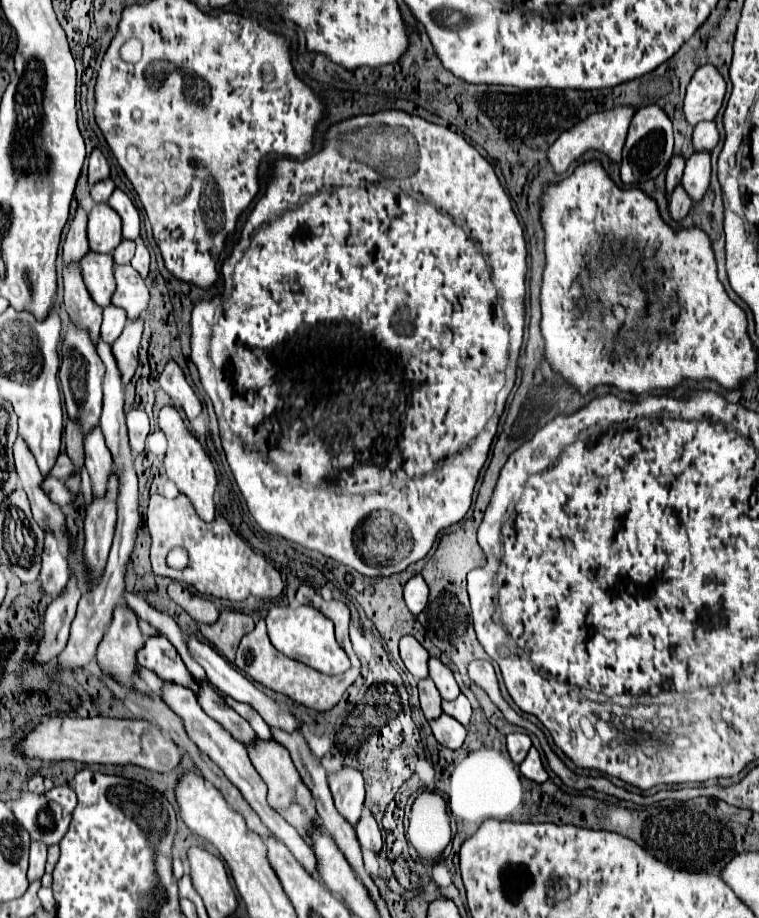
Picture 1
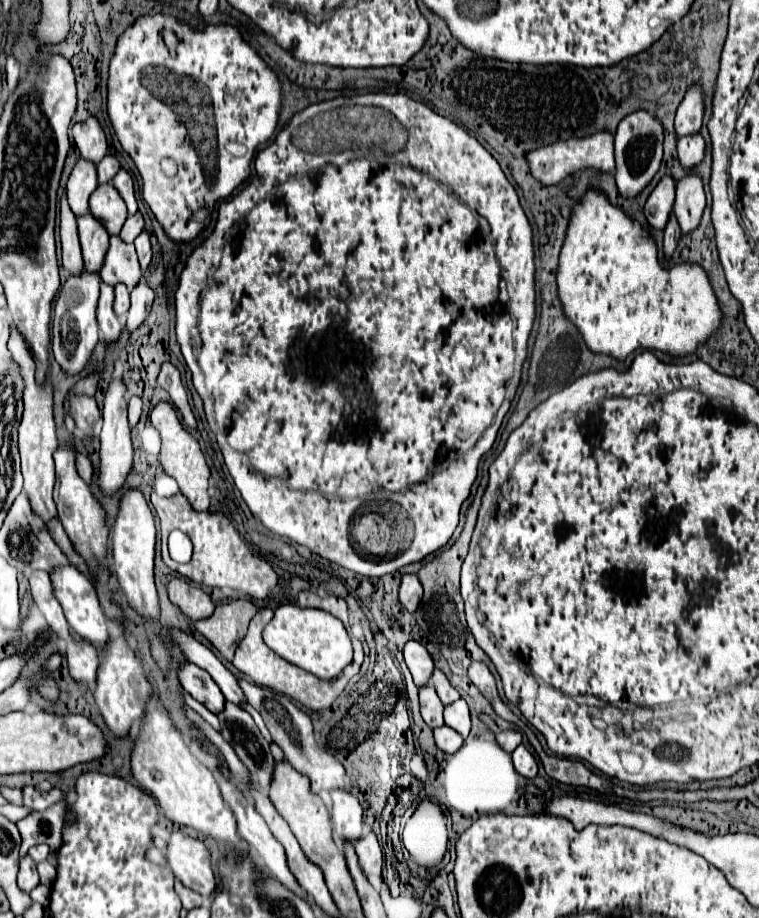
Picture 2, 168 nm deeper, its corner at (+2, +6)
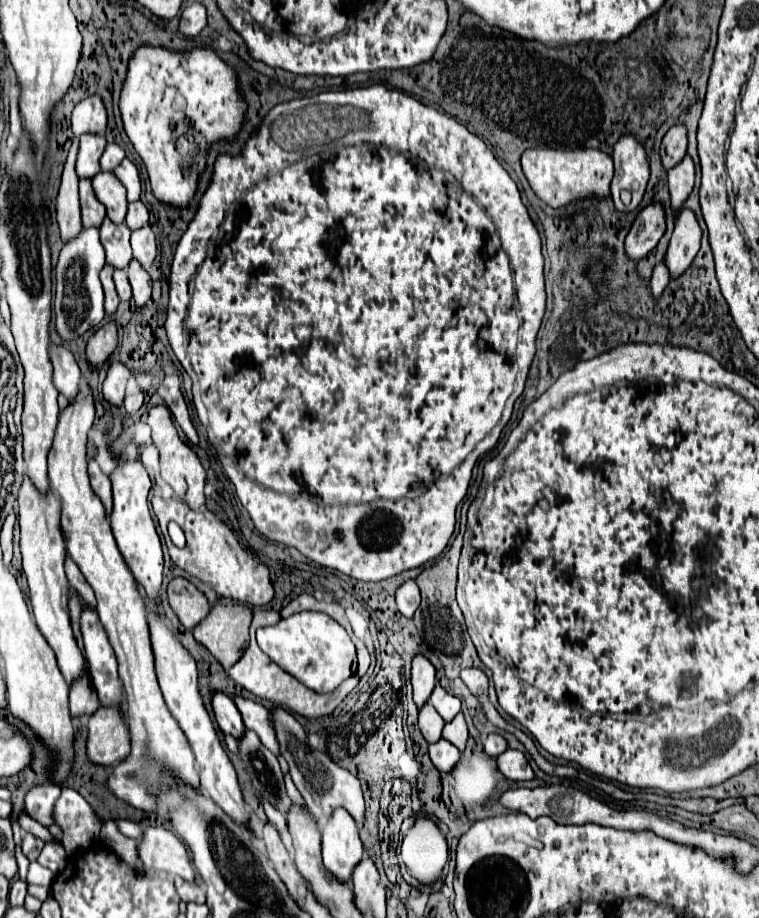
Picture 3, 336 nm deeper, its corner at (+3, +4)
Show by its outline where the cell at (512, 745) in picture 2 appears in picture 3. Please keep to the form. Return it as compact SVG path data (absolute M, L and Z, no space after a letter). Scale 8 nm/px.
M489 734L483 742L483 748L485 748L487 756L497 758L499 754L503 754L503 750L507 750L507 742L499 734Z

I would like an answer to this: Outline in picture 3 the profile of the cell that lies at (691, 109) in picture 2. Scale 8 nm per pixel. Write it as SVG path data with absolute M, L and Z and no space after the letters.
M673 126L663 142L661 142L661 162L665 170L671 170L673 166L677 166L687 152L687 130L685 126Z

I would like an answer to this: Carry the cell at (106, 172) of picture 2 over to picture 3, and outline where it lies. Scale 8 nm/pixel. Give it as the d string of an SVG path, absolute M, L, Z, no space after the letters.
M107 144L103 156L101 156L101 170L115 170L115 166L119 166L119 162L125 158L125 150L119 144Z

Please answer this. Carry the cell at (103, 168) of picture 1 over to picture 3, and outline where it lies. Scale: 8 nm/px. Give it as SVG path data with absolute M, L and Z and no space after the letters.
M99 94L81 100L71 116L71 128L75 136L85 132L103 132L107 128L107 110Z

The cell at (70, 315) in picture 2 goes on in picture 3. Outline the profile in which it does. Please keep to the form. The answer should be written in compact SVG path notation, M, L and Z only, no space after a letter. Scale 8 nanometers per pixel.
M95 226L81 228L81 232L63 244L55 266L55 282L57 282L57 296L55 296L55 318L57 318L57 332L65 340L73 340L81 332L87 332L105 316L103 308L103 288L99 280L99 272L105 266L105 250L99 242L99 230Z

